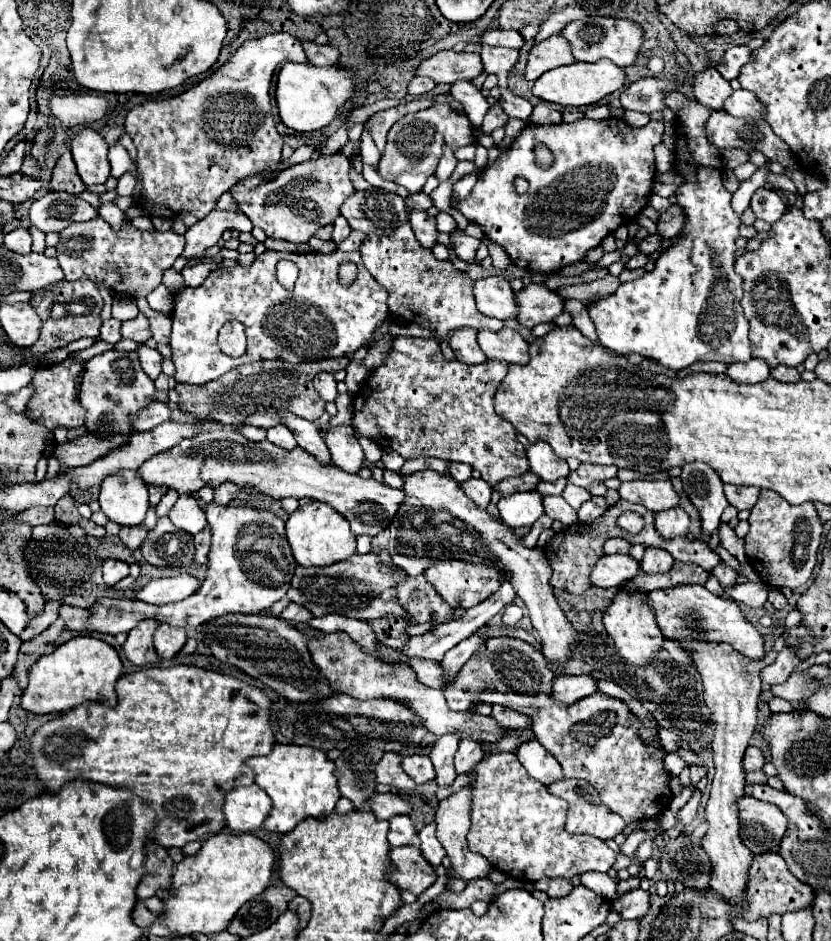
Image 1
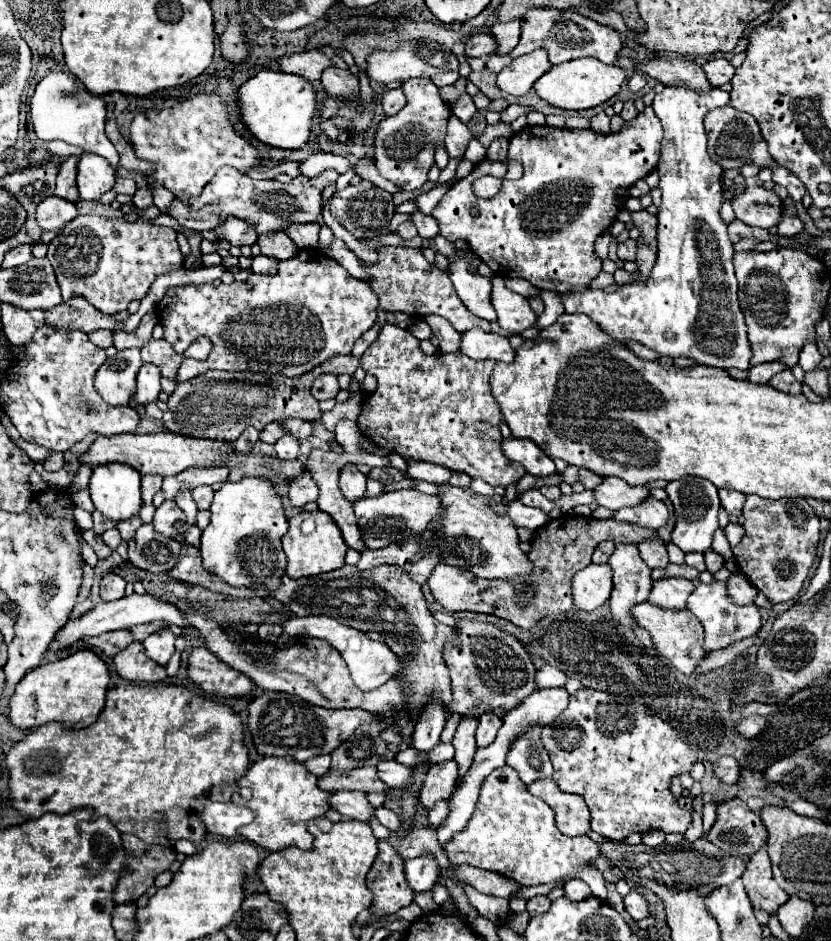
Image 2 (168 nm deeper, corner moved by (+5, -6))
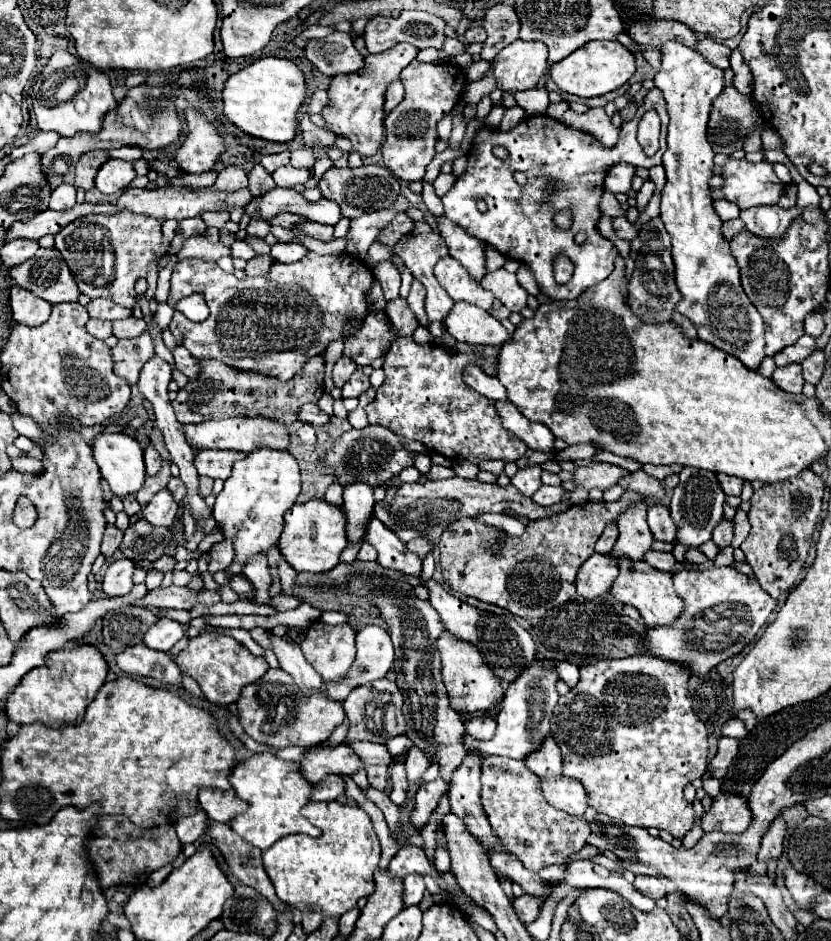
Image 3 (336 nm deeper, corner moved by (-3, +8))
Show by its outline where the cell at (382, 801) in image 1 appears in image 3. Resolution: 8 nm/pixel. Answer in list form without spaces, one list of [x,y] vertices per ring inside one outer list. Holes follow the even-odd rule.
[[[330,774],[326,778],[322,778],[322,782],[314,784],[314,790],[310,792],[310,800],[336,800],[338,794],[344,794],[344,780],[336,774]]]

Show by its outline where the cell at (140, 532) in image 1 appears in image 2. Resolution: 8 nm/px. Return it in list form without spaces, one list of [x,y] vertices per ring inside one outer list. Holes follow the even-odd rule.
[[[134,516],[134,520],[130,520],[130,522],[116,524],[116,528],[120,530],[120,534],[122,534],[122,540],[124,540],[124,542],[130,542],[130,540],[134,538],[134,532],[136,532],[140,526],[142,526],[142,520],[140,520],[138,516]]]

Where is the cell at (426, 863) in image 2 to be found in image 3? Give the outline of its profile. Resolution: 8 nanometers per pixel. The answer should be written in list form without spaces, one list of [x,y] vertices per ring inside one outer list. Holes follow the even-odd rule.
[[[410,874],[404,878],[404,892],[402,892],[402,902],[404,902],[404,908],[408,906],[418,906],[420,900],[422,900],[422,894],[424,894],[426,886],[424,886],[424,880],[420,874]]]

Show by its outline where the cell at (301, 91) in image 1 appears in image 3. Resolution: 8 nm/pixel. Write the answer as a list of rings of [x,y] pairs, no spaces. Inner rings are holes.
[[[274,56],[258,58],[226,80],[222,90],[224,116],[248,136],[268,142],[290,142],[298,132],[296,116],[304,96],[306,80],[294,62]]]

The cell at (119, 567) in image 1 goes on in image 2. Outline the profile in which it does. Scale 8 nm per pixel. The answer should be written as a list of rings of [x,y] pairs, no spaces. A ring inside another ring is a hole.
[[[104,574],[100,580],[100,596],[102,600],[118,600],[124,596],[126,580],[118,574]]]

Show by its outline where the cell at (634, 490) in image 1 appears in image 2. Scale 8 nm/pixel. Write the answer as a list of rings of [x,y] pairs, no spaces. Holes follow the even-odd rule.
[[[614,476],[604,478],[604,482],[594,490],[596,504],[610,508],[610,510],[620,510],[620,508],[634,508],[646,502],[652,494],[648,486],[628,486],[624,480],[618,480]]]

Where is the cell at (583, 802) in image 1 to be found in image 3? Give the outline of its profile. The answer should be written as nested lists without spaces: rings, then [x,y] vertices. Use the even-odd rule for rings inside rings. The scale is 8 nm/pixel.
[[[548,736],[538,750],[526,756],[524,764],[540,778],[540,788],[550,806],[566,810],[572,816],[582,816],[588,808],[586,790],[580,782],[562,776],[562,754],[554,738]]]

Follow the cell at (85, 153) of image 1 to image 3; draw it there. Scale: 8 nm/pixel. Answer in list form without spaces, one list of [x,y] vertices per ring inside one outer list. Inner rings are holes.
[[[108,160],[96,176],[96,188],[102,194],[114,194],[118,190],[124,190],[130,186],[130,182],[136,178],[134,166],[132,162],[124,162],[124,160]]]

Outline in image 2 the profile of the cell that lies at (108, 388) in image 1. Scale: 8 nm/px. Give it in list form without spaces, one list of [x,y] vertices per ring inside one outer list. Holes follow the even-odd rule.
[[[130,348],[108,358],[94,376],[94,388],[112,406],[130,404],[136,392],[136,374],[142,366],[140,350]]]

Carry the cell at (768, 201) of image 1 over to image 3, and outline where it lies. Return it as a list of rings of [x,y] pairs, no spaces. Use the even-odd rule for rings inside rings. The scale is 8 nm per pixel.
[[[728,158],[722,168],[724,198],[740,210],[754,206],[772,206],[784,192],[784,184],[774,174],[770,162],[752,164],[746,158]]]

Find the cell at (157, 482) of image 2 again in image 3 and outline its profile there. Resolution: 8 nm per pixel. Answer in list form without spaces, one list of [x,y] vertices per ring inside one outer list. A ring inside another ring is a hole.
[[[150,446],[144,450],[144,462],[146,462],[146,474],[148,476],[154,476],[162,466],[162,458],[160,458],[158,450],[150,448]]]

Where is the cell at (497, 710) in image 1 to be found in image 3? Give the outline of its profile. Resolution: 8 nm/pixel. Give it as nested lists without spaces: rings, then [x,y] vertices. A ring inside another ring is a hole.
[[[476,716],[476,718],[464,720],[464,728],[466,728],[466,734],[472,736],[474,740],[490,740],[494,736],[496,722],[490,716]]]

